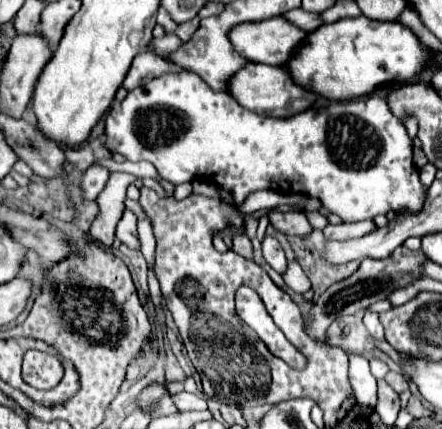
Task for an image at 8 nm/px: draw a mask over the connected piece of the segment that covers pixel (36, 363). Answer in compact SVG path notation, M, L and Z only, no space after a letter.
M27 352L23 358L21 374L27 384L39 390L49 390L61 382L63 362L47 352Z

